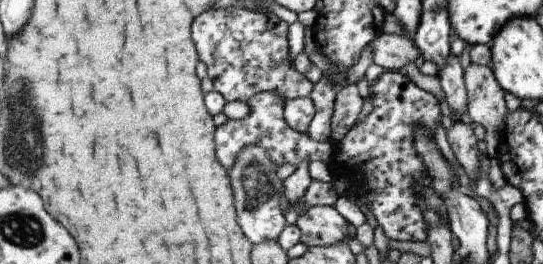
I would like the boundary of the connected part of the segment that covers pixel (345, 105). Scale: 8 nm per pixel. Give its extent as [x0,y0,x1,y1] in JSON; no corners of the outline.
[330,84,363,143]

